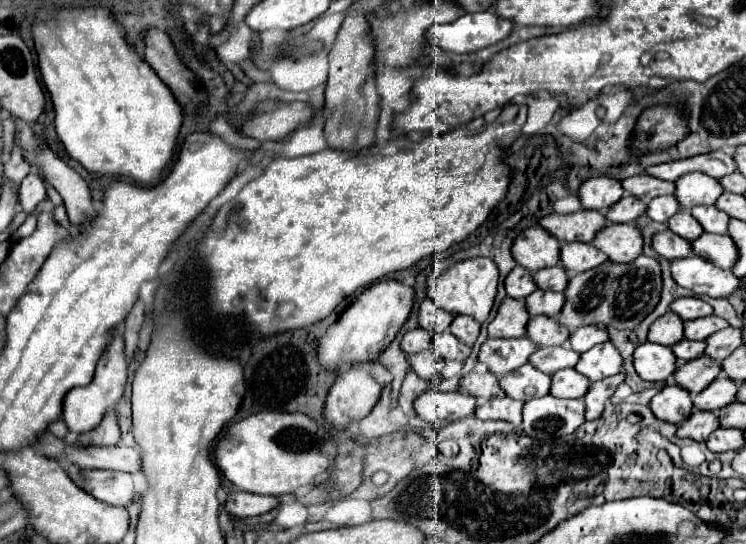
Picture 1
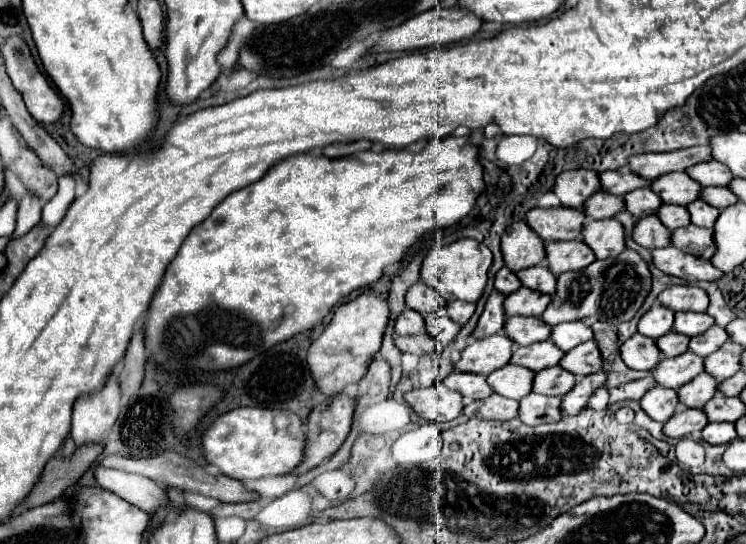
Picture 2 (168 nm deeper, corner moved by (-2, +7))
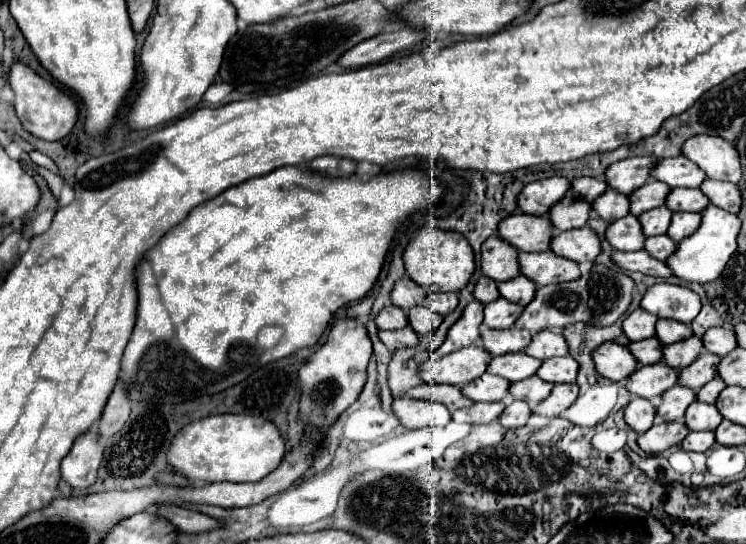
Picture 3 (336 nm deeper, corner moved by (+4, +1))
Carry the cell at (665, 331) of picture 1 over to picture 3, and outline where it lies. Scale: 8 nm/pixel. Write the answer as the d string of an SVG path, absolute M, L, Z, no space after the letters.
M635 309L623 321L623 329L629 341L641 341L641 339L649 339L655 335L655 323L657 323L655 315L647 313L645 309Z

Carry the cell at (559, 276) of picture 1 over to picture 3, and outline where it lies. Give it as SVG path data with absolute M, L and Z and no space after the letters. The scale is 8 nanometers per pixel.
M519 275L515 279L509 279L509 281L503 281L497 287L499 287L501 297L505 297L505 299L509 299L513 303L519 303L523 307L533 301L533 295L537 291L537 285L529 283L529 279L525 279L523 275Z

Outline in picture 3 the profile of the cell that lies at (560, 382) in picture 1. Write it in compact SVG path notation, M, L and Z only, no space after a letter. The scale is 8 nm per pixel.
M533 375L529 379L523 379L523 381L517 381L511 385L511 395L515 399L523 399L527 401L531 407L541 403L541 399L545 399L545 395L549 395L553 391L555 383L549 383L549 381L543 381L541 377Z

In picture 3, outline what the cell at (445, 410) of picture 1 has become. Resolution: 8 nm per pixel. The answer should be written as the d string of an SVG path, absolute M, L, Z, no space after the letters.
M411 397L395 399L393 413L401 417L401 425L407 429L445 427L451 421L451 415L445 405L431 403L425 399L411 399Z

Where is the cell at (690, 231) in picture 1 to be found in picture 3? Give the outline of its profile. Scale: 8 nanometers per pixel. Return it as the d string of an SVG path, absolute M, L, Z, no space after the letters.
M655 207L653 211L645 211L639 217L639 221L643 225L645 235L651 237L651 235L663 235L671 225L671 217L673 217L673 211L669 211L667 207Z

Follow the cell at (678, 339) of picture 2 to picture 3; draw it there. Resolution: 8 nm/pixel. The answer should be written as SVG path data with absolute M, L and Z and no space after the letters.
M649 337L643 341L629 343L629 349L641 365L651 365L651 363L663 361L663 345L657 337Z

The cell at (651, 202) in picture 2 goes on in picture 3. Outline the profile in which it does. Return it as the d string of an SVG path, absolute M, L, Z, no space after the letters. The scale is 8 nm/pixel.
M609 189L609 191L605 191L605 195L601 195L601 199L593 201L593 211L605 221L621 219L631 213L629 211L629 195Z

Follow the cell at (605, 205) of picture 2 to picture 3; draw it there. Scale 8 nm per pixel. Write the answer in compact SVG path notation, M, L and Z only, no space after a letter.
M567 195L561 199L561 203L553 205L553 211L549 211L551 223L559 231L575 229L575 227L585 227L589 221L591 213L591 203L585 203L577 195Z

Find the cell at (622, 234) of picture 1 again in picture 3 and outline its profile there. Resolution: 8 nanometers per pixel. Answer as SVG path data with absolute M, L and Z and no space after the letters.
M581 227L573 231L561 231L553 237L551 251L577 261L581 275L587 275L594 266L594 260L601 253L601 239L591 227Z

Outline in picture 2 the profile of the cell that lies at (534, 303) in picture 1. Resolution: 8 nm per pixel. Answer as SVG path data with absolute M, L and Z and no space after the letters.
M521 287L513 293L509 293L503 301L503 311L507 317L539 317L543 309L549 305L551 297L531 291L527 287Z

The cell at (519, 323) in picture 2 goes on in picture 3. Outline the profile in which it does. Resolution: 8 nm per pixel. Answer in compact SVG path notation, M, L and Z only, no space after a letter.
M509 327L509 329L483 329L481 331L485 349L491 355L505 355L513 351L523 351L531 343L531 335L525 329Z

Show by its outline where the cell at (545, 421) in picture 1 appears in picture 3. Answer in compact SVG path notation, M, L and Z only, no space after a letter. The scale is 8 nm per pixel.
M513 401L509 407L505 407L505 411L501 413L499 421L501 421L501 425L503 425L503 427L517 429L517 427L527 425L529 417L531 417L529 403L525 403L525 401Z

